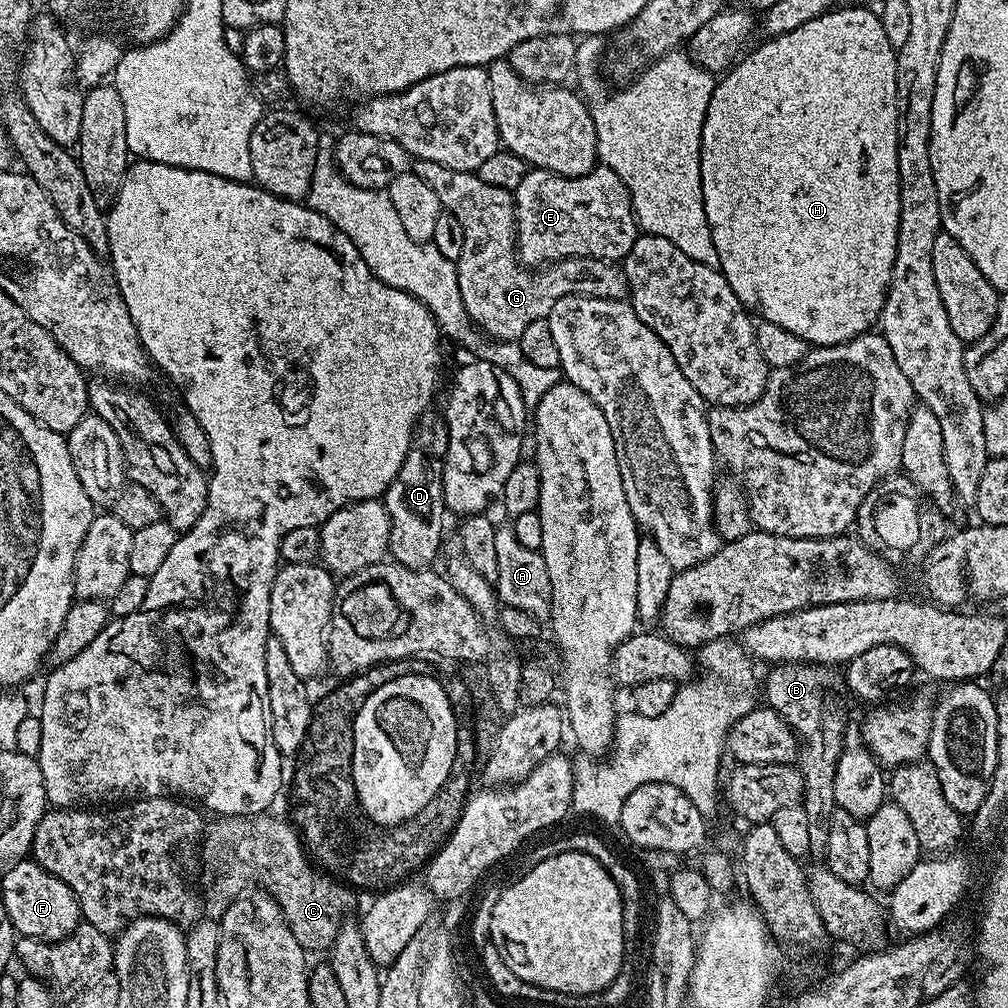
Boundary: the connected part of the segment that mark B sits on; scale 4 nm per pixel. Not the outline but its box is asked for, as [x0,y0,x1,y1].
[762,662,846,857]

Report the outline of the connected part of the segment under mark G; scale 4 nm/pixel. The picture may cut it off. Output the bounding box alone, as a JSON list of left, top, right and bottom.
[410,159,629,341]

